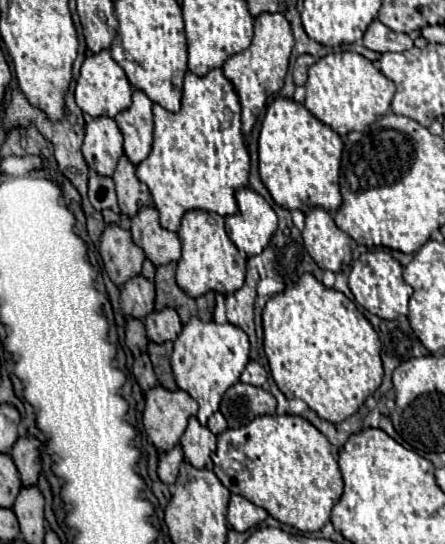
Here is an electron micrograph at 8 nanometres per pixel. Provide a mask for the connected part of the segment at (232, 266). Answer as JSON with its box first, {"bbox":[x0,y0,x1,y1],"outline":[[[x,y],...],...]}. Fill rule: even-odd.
{"bbox":[177,210,247,298],"outline":[[[189,210],[181,218],[177,234],[183,246],[183,254],[177,262],[177,284],[187,294],[193,294],[193,298],[209,290],[231,294],[233,290],[239,290],[243,286],[247,256],[241,250],[237,250],[237,246],[227,236],[223,216],[205,210]]]}

